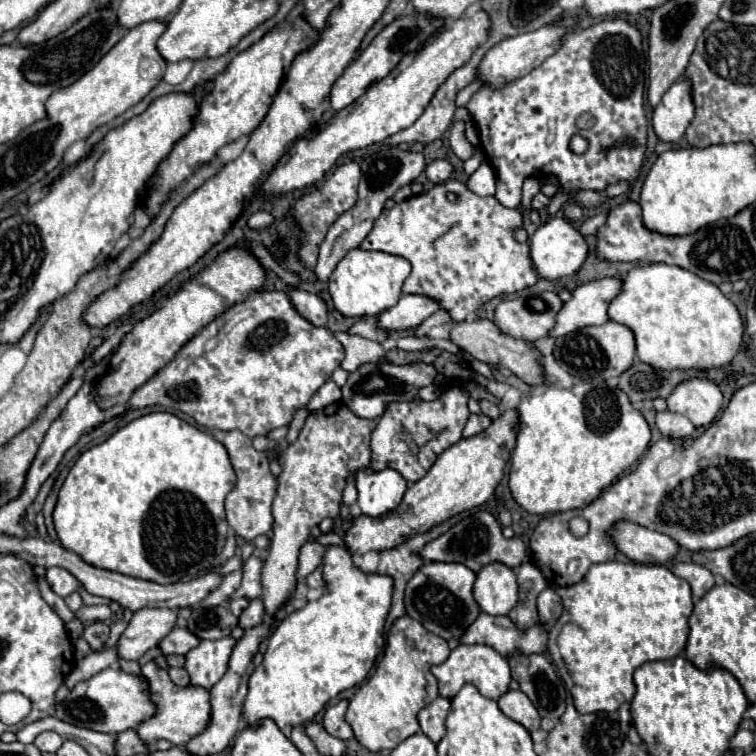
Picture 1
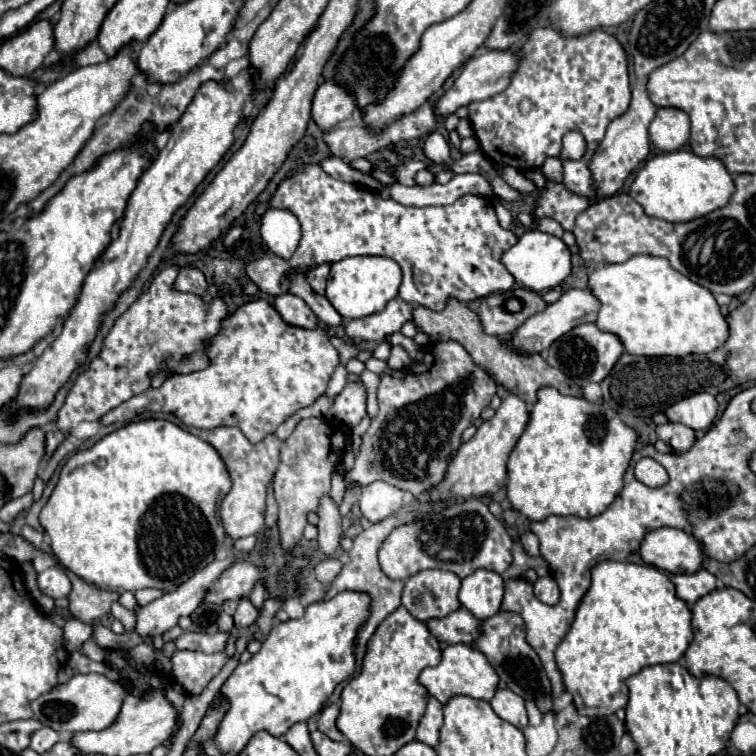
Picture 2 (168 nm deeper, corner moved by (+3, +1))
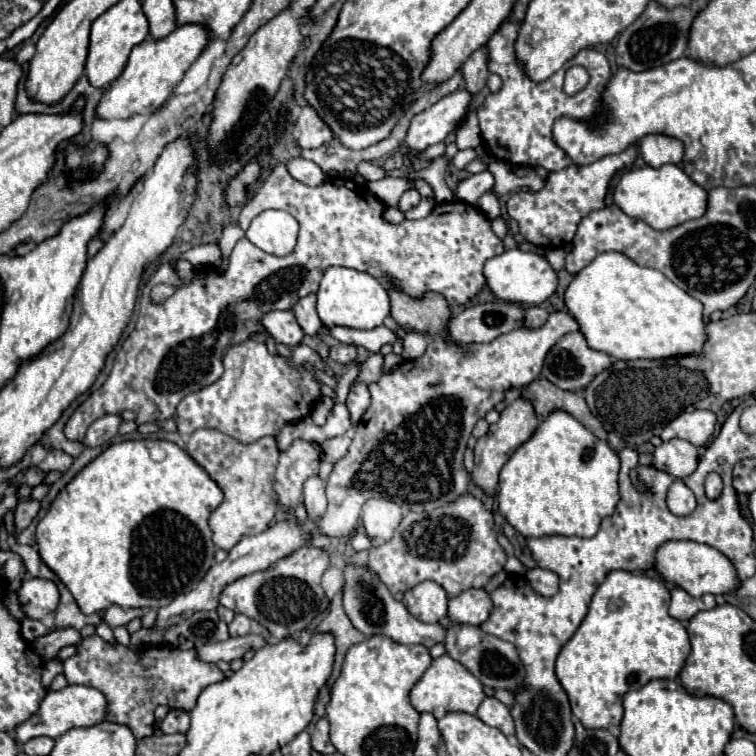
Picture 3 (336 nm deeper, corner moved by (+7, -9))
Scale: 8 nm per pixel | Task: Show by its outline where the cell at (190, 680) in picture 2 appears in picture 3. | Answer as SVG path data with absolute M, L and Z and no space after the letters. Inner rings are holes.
M96 634L84 638L78 644L78 654L64 662L64 676L68 684L84 684L104 692L108 700L106 720L128 724L136 738L146 738L153 734L154 710L158 704L190 712L206 686L224 680L224 672L216 664L204 664L196 660L194 648L178 650L170 646L150 646L134 652L122 644L112 648Z

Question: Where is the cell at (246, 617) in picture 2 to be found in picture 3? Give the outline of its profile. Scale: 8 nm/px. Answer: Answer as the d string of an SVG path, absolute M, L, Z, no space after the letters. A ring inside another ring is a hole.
M236 614L234 620L230 622L230 636L246 636L250 632L252 620L244 614Z

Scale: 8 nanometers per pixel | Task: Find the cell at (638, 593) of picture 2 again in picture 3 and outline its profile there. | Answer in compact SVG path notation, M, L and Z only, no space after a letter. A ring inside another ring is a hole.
M612 570L598 586L586 618L564 644L556 660L556 676L568 694L572 714L584 724L584 728L608 728L610 724L618 724L622 718L622 696L628 690L638 690L654 678L678 676L690 652L690 640L682 622L668 614L668 604L670 592L664 582L644 574Z

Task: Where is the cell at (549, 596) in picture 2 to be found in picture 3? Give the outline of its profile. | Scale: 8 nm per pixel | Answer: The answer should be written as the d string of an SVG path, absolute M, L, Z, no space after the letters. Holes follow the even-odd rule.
M534 568L526 572L526 580L532 586L532 590L544 598L550 598L558 592L558 576L544 568Z

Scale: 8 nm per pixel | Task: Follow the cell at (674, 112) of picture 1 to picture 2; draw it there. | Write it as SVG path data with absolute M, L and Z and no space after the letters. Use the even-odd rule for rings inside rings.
M660 108L650 124L650 140L662 152L680 150L690 136L688 114L674 108Z

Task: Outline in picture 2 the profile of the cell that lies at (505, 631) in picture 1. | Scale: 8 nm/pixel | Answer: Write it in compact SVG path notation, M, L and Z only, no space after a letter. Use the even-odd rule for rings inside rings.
M460 608L448 614L446 618L432 618L432 622L426 622L432 636L448 644L470 644L474 638L478 638L478 626L480 620L476 620L468 610Z

